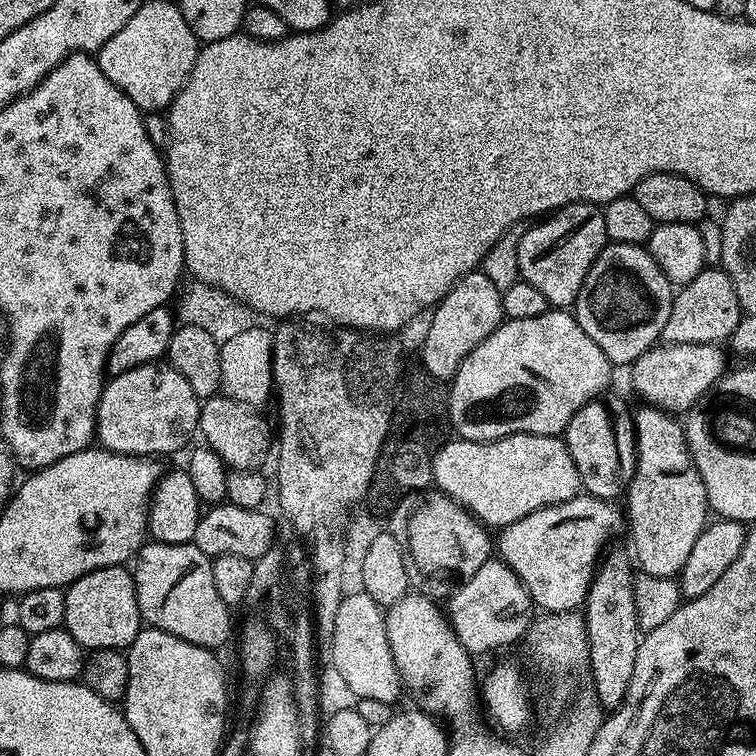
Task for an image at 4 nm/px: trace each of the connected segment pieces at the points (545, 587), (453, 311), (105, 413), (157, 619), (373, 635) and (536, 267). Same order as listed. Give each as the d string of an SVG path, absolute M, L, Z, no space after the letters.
M578 494L561 504L546 506L518 518L498 536L498 556L526 586L533 605L549 612L574 612L588 597L592 576L605 551L604 539L612 536L626 520L610 500Z
M482 270L467 272L460 281L431 309L432 321L424 336L424 349L420 352L423 371L441 382L451 381L460 369L460 363L479 344L499 328L505 319L498 286L486 278Z
M143 364L134 370L126 370L126 374L111 377L105 383L96 411L95 439L99 447L123 456L165 458L164 456L170 455L171 452L178 451L192 435L197 435L201 403L194 390L190 390L186 378L182 378L182 374L178 374L178 370L174 370L171 364Z
M148 542L141 547L138 555L135 557L134 565L134 579L136 581L136 597L138 598L138 610L140 611L141 621L145 625L162 630L166 634L174 634L174 638L182 638L182 642L194 642L194 646L202 646L203 648L211 648L213 650L220 650L220 647L227 642L228 639L233 639L234 624L232 628L232 612L233 609L226 602L222 602L222 598L218 595L218 589L214 587L214 574L212 573L211 559L202 552L202 550L195 547L192 542L187 544L157 544L155 542Z
M363 590L355 591L345 595L338 606L338 614L334 614L334 630L330 641L332 664L341 682L353 692L356 700L371 698L395 705L405 687L398 674L394 654L390 654L390 642L386 638L384 625L385 609L376 604L370 594Z
M567 204L565 208L557 208L539 222L525 227L518 246L520 278L535 286L553 309L571 309L590 266L607 243L604 213L597 205Z

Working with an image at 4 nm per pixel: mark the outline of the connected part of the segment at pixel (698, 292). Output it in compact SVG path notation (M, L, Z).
M705 266L698 274L698 278L694 278L694 282L683 285L673 295L670 318L666 322L666 326L662 326L660 340L665 344L720 344L734 334L741 315L738 294L734 290L734 282L730 282L730 278L724 273L723 268Z

